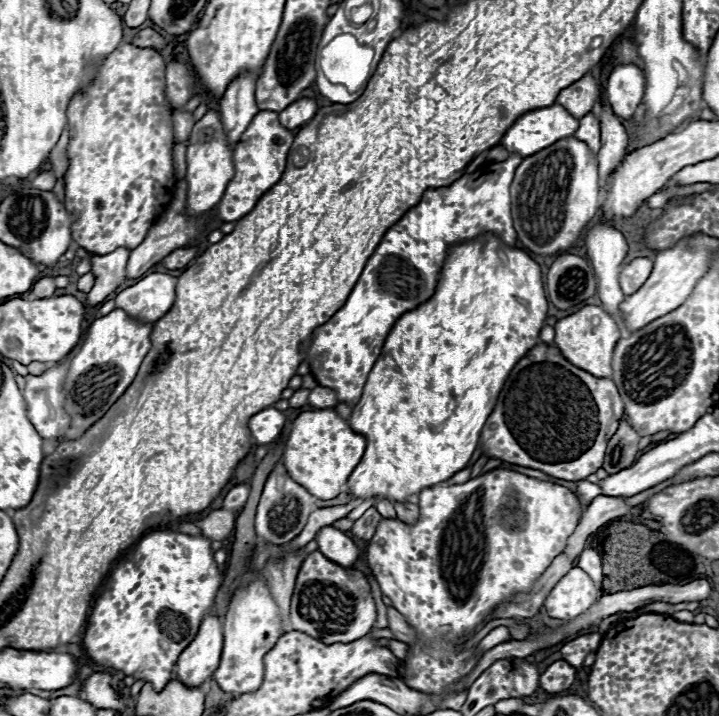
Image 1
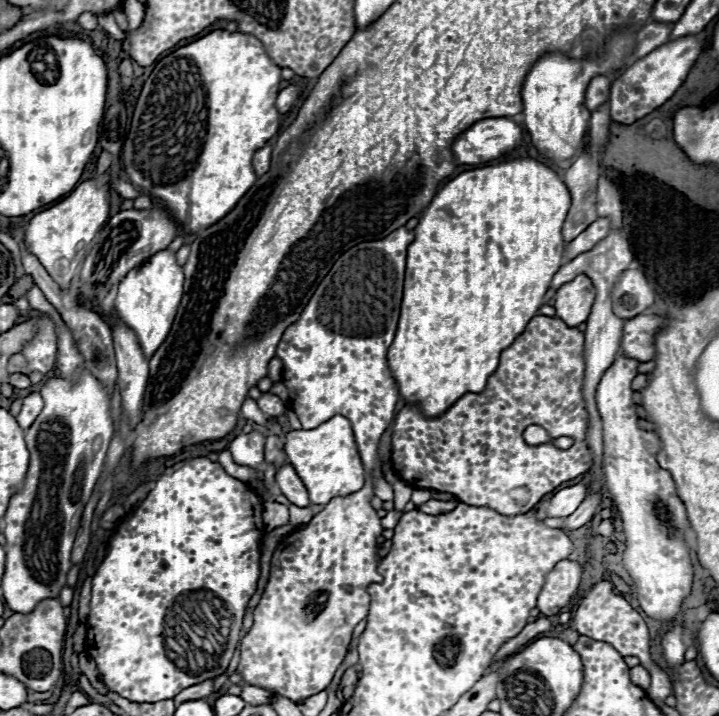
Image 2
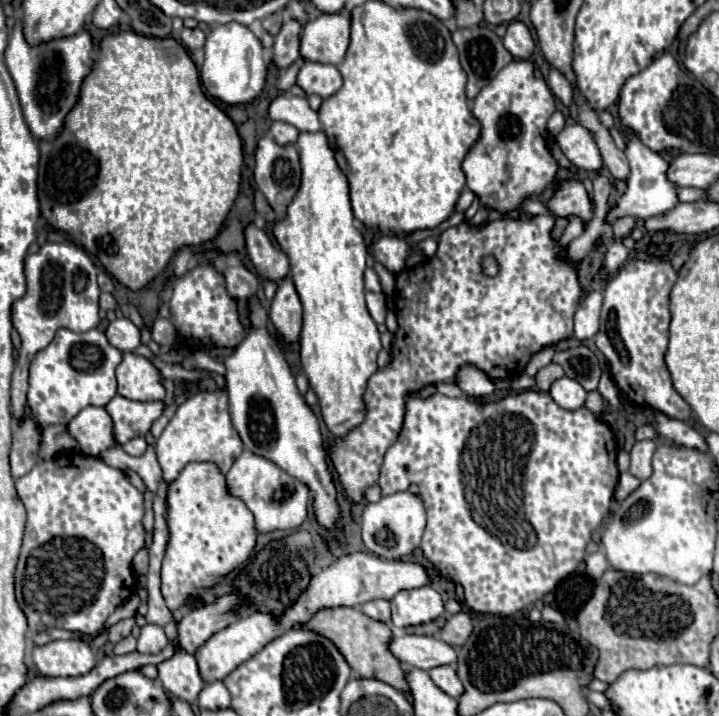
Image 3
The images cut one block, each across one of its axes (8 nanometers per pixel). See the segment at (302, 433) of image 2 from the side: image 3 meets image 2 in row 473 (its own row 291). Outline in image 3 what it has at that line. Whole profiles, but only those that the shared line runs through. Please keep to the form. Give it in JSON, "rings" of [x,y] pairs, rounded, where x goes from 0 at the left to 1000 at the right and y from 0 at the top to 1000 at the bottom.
{"rings":[[[417,184],[412,198],[420,232],[417,263],[398,293],[398,304],[384,310],[378,327],[403,363],[403,388],[412,399],[423,430],[423,455],[417,466],[417,503],[434,545],[445,559],[448,584],[465,609],[478,609],[487,598],[506,587],[503,550],[512,528],[526,517],[523,497],[529,492],[529,464],[512,439],[506,422],[506,377],[509,377],[509,341],[492,316],[492,296],[487,285],[487,257],[476,235],[470,235],[467,212],[453,184]]]}

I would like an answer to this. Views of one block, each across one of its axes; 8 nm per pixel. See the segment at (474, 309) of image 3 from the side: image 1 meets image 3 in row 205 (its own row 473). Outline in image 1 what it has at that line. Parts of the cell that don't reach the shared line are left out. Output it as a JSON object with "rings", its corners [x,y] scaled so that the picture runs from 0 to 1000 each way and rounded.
{"rings":[[[748,480],[712,514],[695,559],[668,606],[668,623],[679,640],[695,640],[709,648],[754,656],[771,668],[801,673],[837,654],[843,620],[860,601],[865,578],[868,564],[851,531],[826,528],[793,508],[773,483]]]}

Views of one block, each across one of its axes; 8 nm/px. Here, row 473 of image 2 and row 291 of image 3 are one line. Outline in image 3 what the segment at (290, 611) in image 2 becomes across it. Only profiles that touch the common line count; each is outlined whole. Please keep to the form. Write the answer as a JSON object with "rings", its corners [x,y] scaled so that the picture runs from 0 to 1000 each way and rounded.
{"rings":[[[509,374],[509,380],[506,380],[506,397],[509,397],[509,405],[515,405],[515,408],[531,408],[529,388],[526,388],[526,383],[523,383],[520,374]]]}

